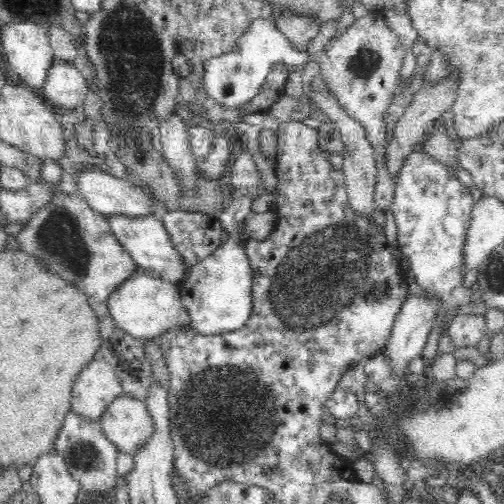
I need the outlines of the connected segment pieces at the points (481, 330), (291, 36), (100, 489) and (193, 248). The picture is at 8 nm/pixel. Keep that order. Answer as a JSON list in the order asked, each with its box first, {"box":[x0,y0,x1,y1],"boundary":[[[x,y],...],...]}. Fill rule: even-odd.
[{"box":[446,314,487,348],"boundary":[[[452,314],[446,332],[456,348],[476,347],[486,334],[487,320],[484,315]]]},{"box":[273,12,322,51],"boundary":[[[278,12],[273,20],[277,30],[290,40],[294,48],[302,51],[309,47],[312,39],[318,36],[322,28],[322,22],[319,22],[315,16],[298,16]]]},{"box":[53,411,119,494],"boundary":[[[70,411],[65,416],[53,447],[56,453],[63,456],[68,472],[79,482],[84,492],[104,494],[116,486],[119,477],[116,454],[119,450],[102,432],[100,419],[88,419]]]},{"box":[162,210,223,269],"boundary":[[[171,210],[163,214],[162,222],[189,269],[221,246],[223,227],[217,215]]]}]

